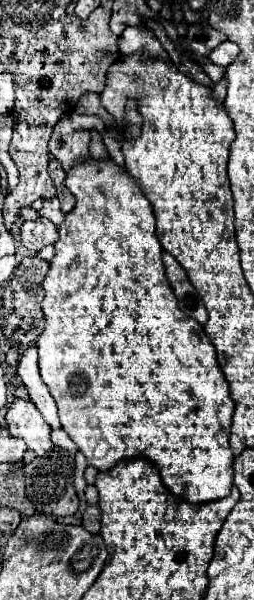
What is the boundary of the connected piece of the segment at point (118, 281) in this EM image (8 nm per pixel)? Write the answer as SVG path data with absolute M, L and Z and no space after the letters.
M93 156L79 158L75 162L75 166L67 172L65 186L75 196L77 204L71 212L65 214L65 220L57 228L59 240L55 242L55 256L49 264L49 274L43 280L45 298L41 302L41 310L45 316L45 330L37 340L41 380L49 386L49 392L57 402L63 430L79 446L79 450L87 458L89 466L93 466L97 470L111 470L111 466L115 466L115 462L121 462L123 458L143 456L155 464L155 468L163 476L163 484L173 494L183 496L191 504L205 504L205 502L213 502L213 500L227 496L233 486L235 456L229 448L229 424L231 424L235 406L231 402L223 372L217 364L215 348L211 346L211 340L207 338L203 326L199 326L199 322L187 318L177 306L177 298L173 294L173 288L169 286L167 276L165 276L165 266L161 260L163 248L155 234L155 216L153 216L151 202L141 192L137 180L131 174L127 174L127 170L119 168L111 158L105 158L105 160L93 158Z

